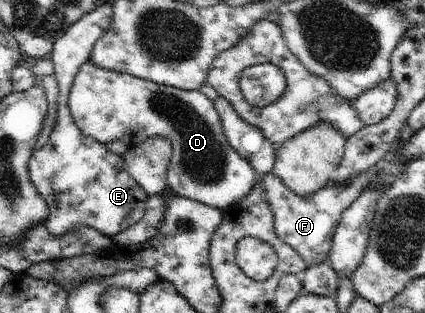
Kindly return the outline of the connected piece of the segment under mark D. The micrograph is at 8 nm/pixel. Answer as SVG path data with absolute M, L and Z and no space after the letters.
M88 59L80 67L69 90L68 108L74 122L83 135L92 137L102 144L114 140L126 140L129 148L134 148L154 135L168 137L173 144L173 155L167 168L168 190L178 196L222 209L224 212L240 202L255 185L258 178L255 170L247 160L244 160L225 137L220 115L211 101L202 92L187 91L171 86L157 85L128 73L108 70L95 66Z

